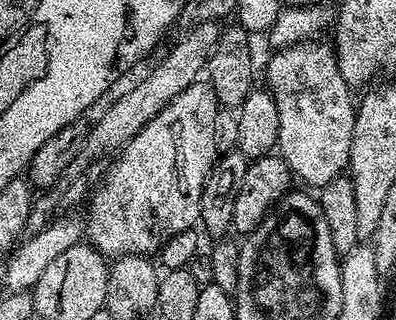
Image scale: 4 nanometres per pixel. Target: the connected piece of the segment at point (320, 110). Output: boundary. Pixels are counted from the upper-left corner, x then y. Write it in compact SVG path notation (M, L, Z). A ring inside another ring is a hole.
M324 41L296 43L292 47L282 47L268 63L268 83L280 110L280 141L278 154L286 161L297 180L305 179L312 189L325 187L339 175L345 174L350 157L350 141L354 137L357 104L352 103L353 88L342 77L338 69L335 50Z

